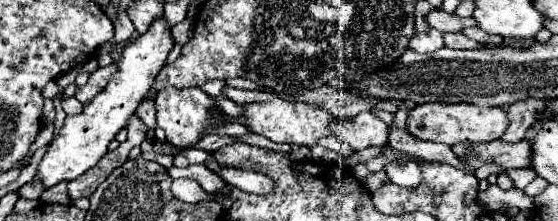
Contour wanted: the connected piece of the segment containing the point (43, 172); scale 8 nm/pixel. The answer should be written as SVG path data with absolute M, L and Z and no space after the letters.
M160 16L150 24L150 28L144 34L140 34L132 44L128 44L122 50L120 60L116 62L118 72L110 78L108 86L98 96L94 96L94 100L90 104L84 106L82 114L66 116L62 130L54 136L46 154L42 156L42 160L36 168L34 180L38 180L44 190L48 190L64 180L78 178L80 174L90 170L108 152L108 144L114 140L114 136L120 132L120 128L126 126L128 118L134 114L134 110L140 106L142 98L146 96L150 82L154 82L158 70L166 64L166 58L168 58L172 46L174 46L174 38L170 34L170 28L168 28L164 16Z

